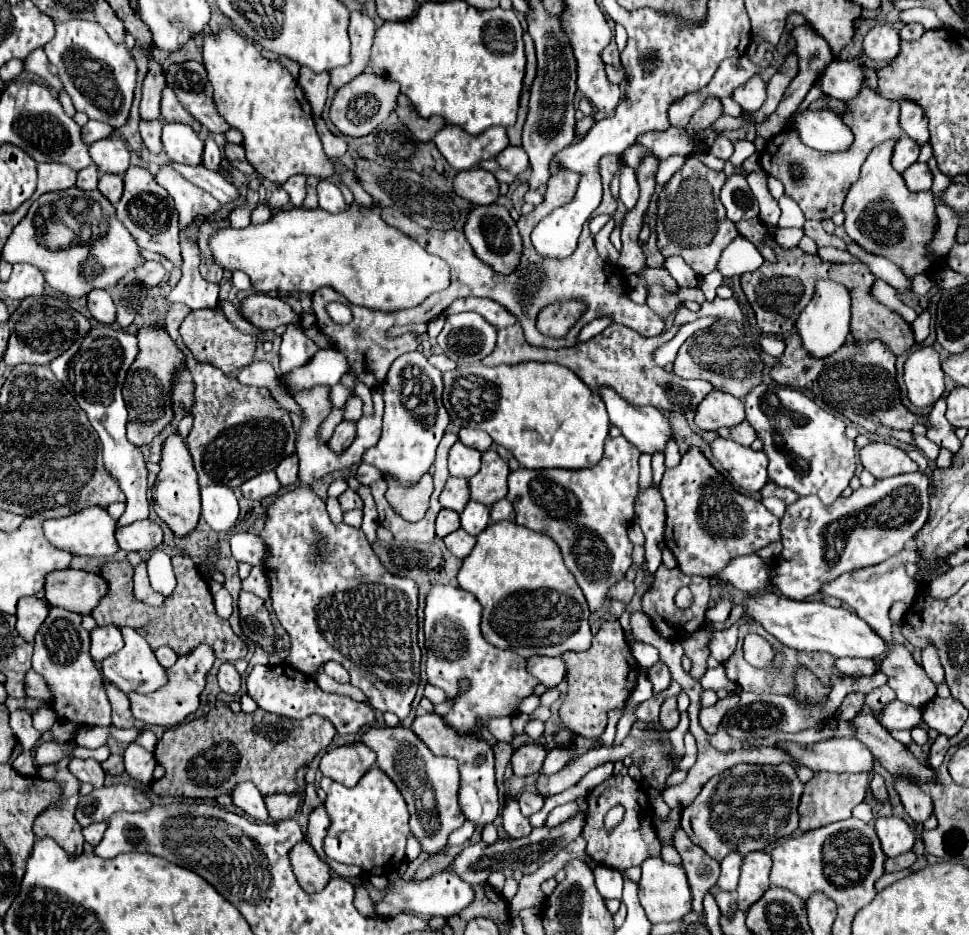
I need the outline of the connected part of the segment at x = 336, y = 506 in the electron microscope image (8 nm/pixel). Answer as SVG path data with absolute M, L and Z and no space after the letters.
M329 497L326 501L326 509L330 519L334 524L338 524L343 520L342 510L337 498Z

